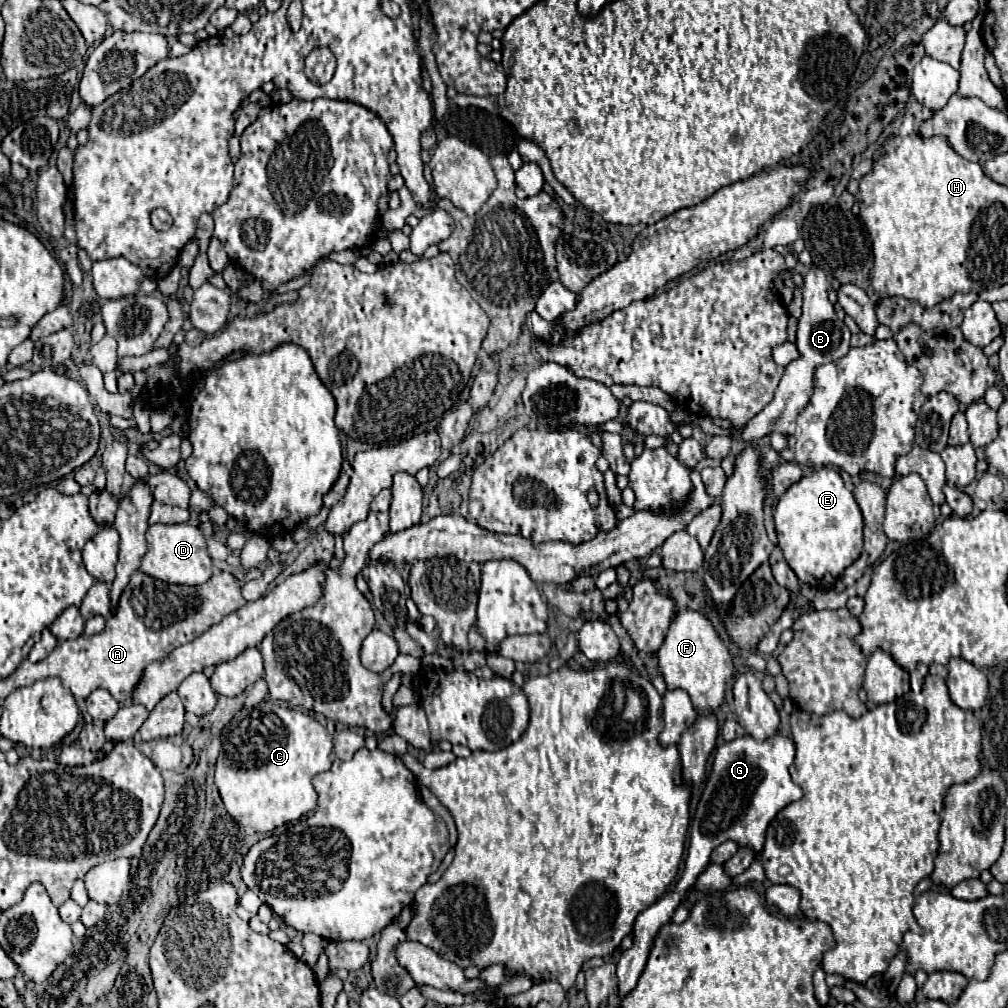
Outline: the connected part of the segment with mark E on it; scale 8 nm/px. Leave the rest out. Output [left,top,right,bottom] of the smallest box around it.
[774,467,864,589]

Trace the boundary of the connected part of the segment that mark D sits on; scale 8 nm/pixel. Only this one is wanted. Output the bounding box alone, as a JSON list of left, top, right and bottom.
[142,523,214,585]

